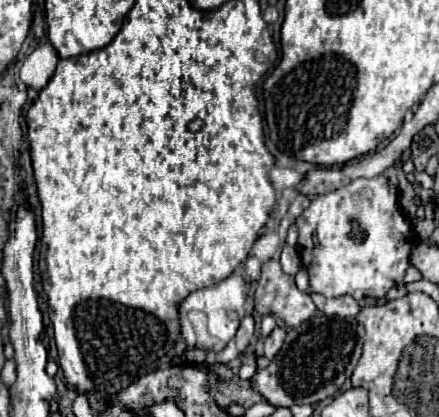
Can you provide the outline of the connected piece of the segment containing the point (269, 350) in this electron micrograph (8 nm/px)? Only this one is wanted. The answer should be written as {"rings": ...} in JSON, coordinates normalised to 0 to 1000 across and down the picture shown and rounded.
{"rings":[[[624,787],[620,801],[606,811],[606,820],[601,820],[601,854],[606,854],[610,863],[620,863],[620,859],[629,854],[629,844],[638,839],[647,811],[651,811],[647,787]]]}

